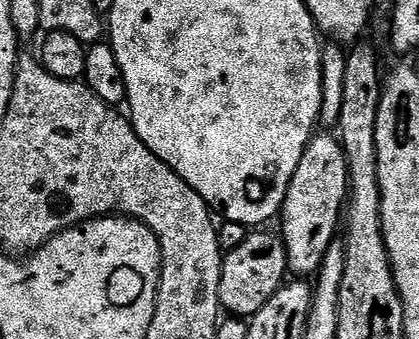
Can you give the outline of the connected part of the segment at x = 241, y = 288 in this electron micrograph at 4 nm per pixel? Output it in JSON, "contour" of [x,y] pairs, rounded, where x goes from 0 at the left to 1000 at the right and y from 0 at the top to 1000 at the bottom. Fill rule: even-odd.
{"contour":[[[604,676],[587,690],[580,723],[535,755],[523,829],[527,903],[549,932],[601,935],[647,888],[647,876],[675,844],[690,799],[690,761],[680,708],[659,678]]]}

